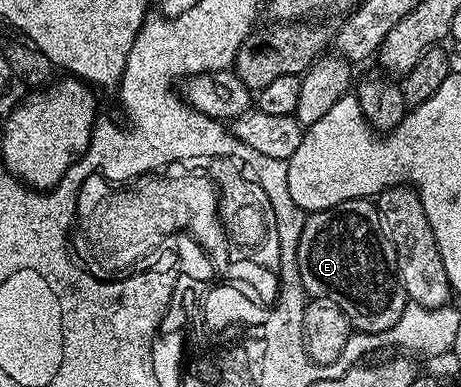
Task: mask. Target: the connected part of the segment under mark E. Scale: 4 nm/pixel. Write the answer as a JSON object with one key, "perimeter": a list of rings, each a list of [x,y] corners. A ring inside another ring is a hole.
{"perimeter":[[[370,199],[346,200],[329,210],[310,213],[297,246],[297,266],[301,286],[305,286],[308,297],[312,300],[328,300],[333,302],[333,306],[341,306],[356,333],[387,332],[399,321],[408,306],[407,292],[399,281],[395,243],[384,230],[378,207]]]}

